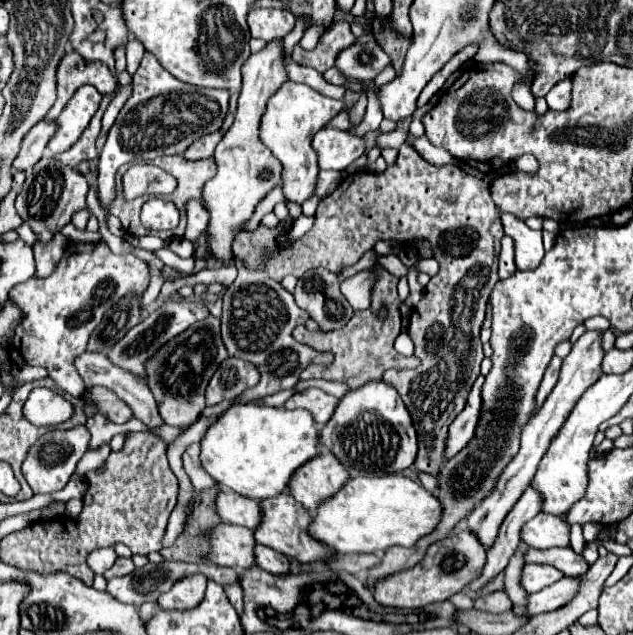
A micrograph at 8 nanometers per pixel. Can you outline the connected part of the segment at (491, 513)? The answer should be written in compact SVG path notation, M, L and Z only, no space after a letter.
M586 330L578 338L578 342L572 346L572 352L564 358L558 384L554 386L554 390L550 392L550 396L546 398L546 402L542 404L542 408L538 410L538 414L534 416L534 420L530 420L530 424L526 424L526 430L522 430L520 452L504 468L504 472L502 472L502 476L500 476L494 492L466 518L468 530L480 540L480 544L484 546L484 550L488 550L494 544L502 520L506 518L506 514L510 512L510 508L518 502L518 498L522 496L522 492L530 486L530 482L534 478L534 472L538 470L538 464L540 464L542 456L546 454L546 450L550 448L554 436L562 428L562 420L566 420L566 416L570 414L570 410L574 408L574 404L580 400L580 396L600 378L600 374L602 374L600 362L602 362L602 356L604 356L602 334L604 334L602 330Z

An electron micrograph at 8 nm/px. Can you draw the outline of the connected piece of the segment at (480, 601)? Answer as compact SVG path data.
M496 590L496 592L490 592L490 594L486 594L486 596L478 596L478 598L474 600L474 608L476 608L476 610L482 610L482 612L500 614L500 612L510 610L512 604L510 604L510 598L506 596L506 592Z

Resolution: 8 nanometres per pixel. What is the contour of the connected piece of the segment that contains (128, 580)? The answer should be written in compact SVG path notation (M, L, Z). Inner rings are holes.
M148 562L144 568L136 568L132 574L120 576L120 578L112 578L108 580L108 592L122 600L124 604L134 604L134 606L142 606L146 602L156 602L160 594L168 592L178 580L192 576L192 574L204 574L206 578L214 580L216 584L232 584L238 582L238 572L234 572L232 568L222 568L222 566L214 566L214 564L188 564L188 562L160 562L160 564L152 564Z

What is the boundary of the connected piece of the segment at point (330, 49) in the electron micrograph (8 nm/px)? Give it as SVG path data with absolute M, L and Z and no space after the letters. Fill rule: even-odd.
M338 20L338 22L332 22L326 28L326 32L320 36L314 50L308 52L300 44L296 44L294 50L292 50L292 60L302 64L302 66L310 66L310 68L324 74L328 68L334 66L336 54L342 48L350 46L354 40L356 38L354 38L352 30L350 30L350 24L340 24L340 20Z

